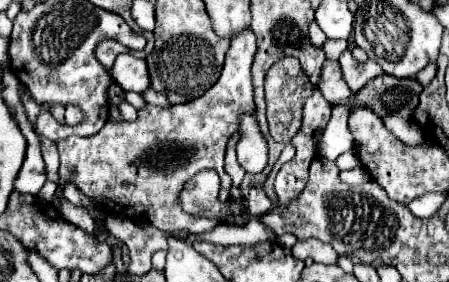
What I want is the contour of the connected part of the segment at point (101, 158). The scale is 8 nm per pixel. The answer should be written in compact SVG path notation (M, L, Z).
M244 28L240 32L234 32L230 38L230 48L226 52L224 68L218 78L218 82L200 98L176 104L170 108L156 108L156 106L146 106L144 110L138 110L138 118L134 122L120 122L114 124L108 120L108 124L100 130L100 134L92 138L80 138L80 136L70 136L62 142L58 142L60 165L58 176L60 176L60 186L66 182L72 182L82 190L86 196L98 200L106 200L112 204L112 212L122 214L122 216L136 216L136 218L146 218L150 226L164 230L164 232L206 232L216 226L216 220L184 214L178 206L178 192L182 184L192 178L196 172L204 168L212 168L218 172L220 178L230 178L224 172L224 152L226 144L236 132L238 116L242 112L254 110L254 92L252 92L252 78L250 78L250 68L252 60L256 54L256 36L250 28Z

